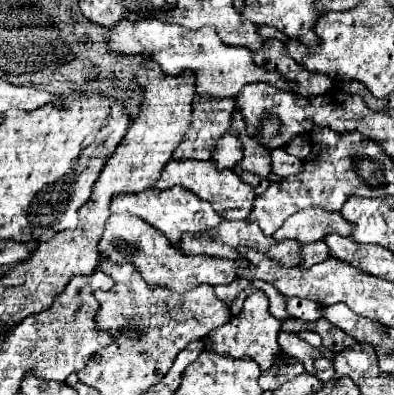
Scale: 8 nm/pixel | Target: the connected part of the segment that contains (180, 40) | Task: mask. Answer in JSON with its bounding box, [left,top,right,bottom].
[108,19,292,97]

